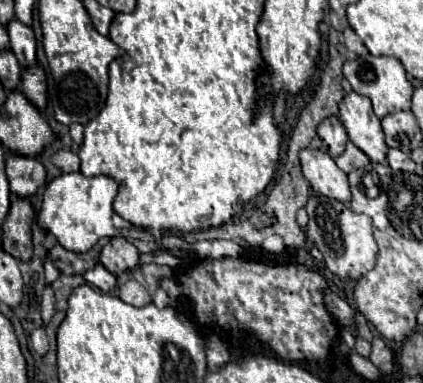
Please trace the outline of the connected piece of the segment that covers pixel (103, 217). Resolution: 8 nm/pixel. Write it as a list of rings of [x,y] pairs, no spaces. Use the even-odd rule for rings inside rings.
[[[82,172],[60,174],[46,186],[44,202],[38,214],[38,224],[44,230],[50,230],[58,238],[60,246],[72,252],[90,250],[100,238],[104,236],[112,238],[116,234],[124,234],[134,240],[152,240],[152,236],[146,230],[136,228],[134,224],[126,222],[112,210],[112,200],[116,194],[118,194],[118,184],[110,176],[100,174],[88,178]]]

